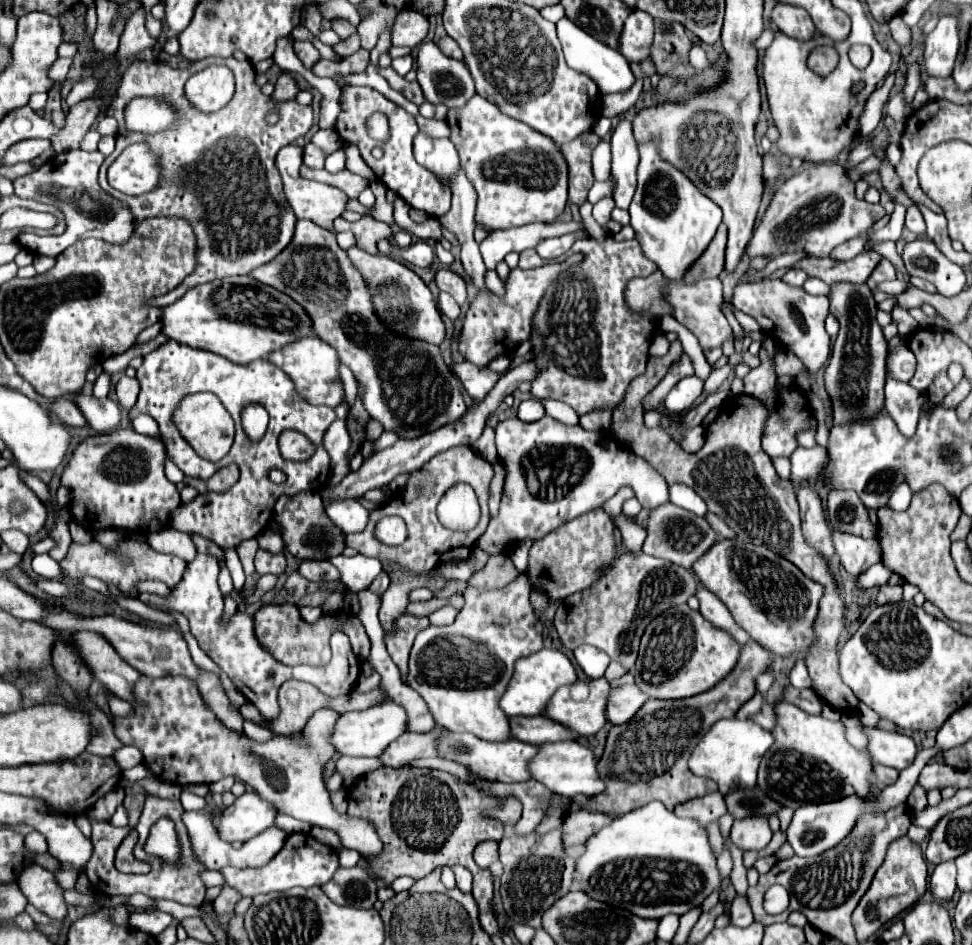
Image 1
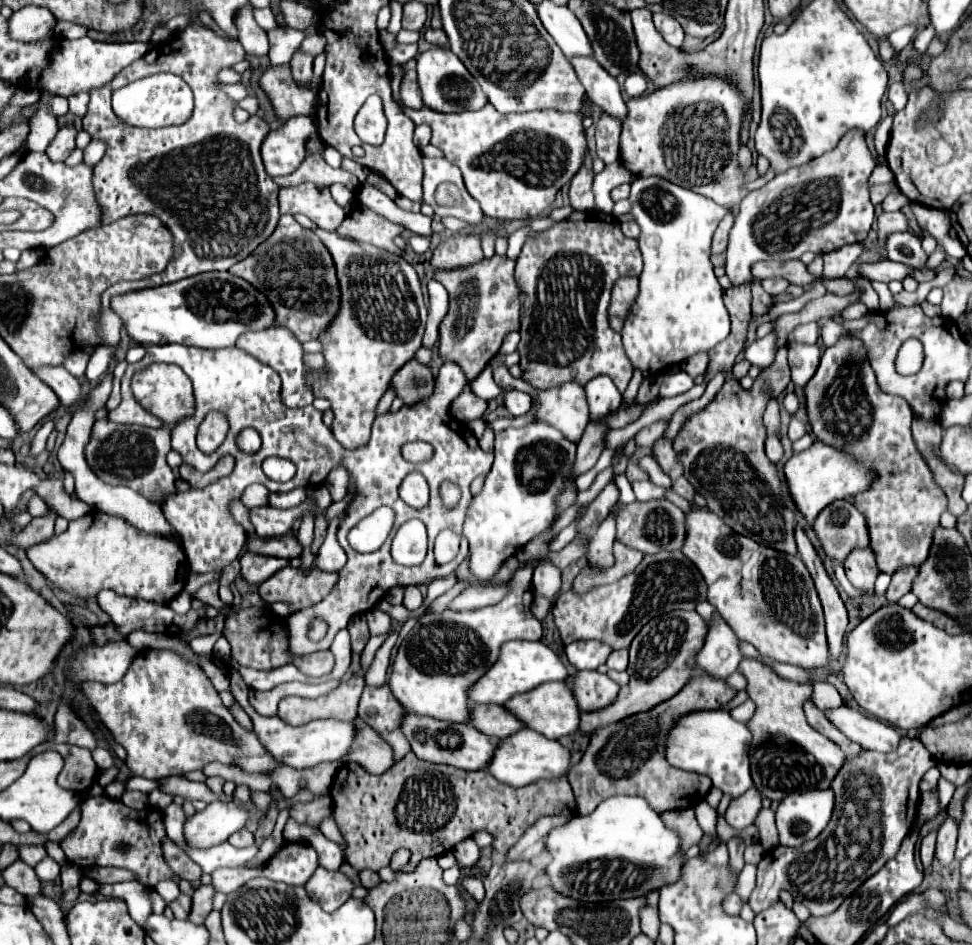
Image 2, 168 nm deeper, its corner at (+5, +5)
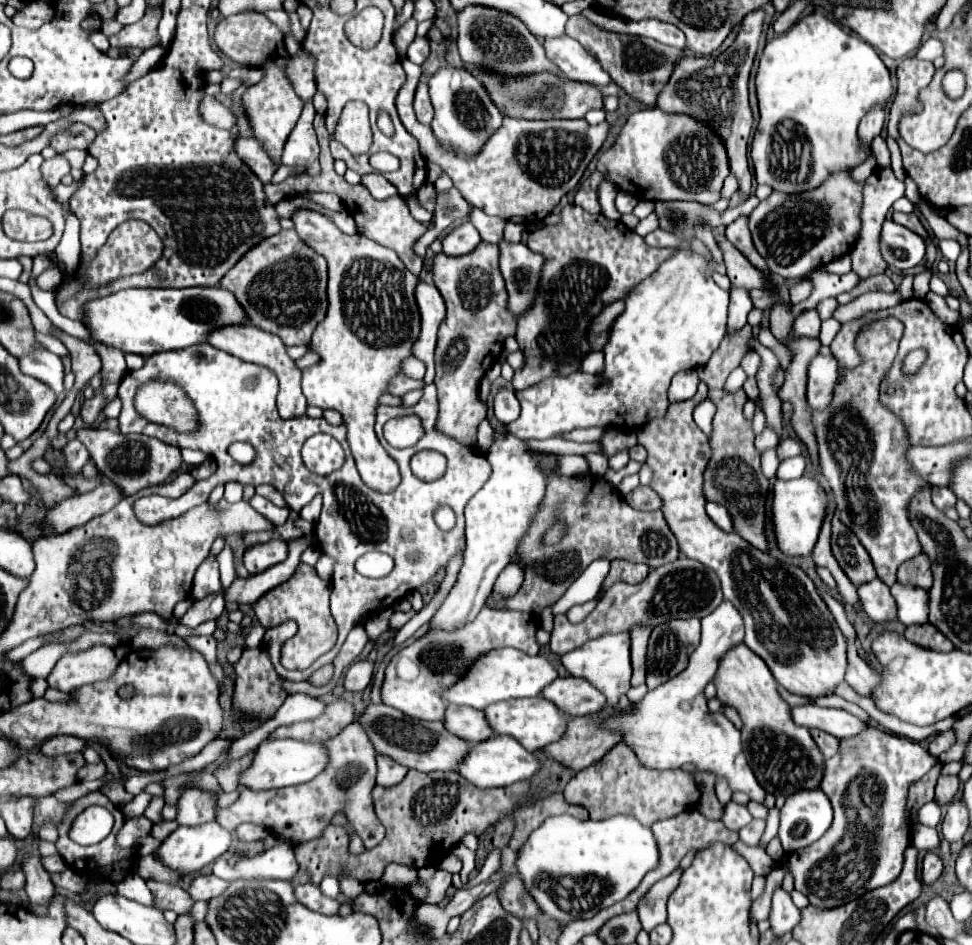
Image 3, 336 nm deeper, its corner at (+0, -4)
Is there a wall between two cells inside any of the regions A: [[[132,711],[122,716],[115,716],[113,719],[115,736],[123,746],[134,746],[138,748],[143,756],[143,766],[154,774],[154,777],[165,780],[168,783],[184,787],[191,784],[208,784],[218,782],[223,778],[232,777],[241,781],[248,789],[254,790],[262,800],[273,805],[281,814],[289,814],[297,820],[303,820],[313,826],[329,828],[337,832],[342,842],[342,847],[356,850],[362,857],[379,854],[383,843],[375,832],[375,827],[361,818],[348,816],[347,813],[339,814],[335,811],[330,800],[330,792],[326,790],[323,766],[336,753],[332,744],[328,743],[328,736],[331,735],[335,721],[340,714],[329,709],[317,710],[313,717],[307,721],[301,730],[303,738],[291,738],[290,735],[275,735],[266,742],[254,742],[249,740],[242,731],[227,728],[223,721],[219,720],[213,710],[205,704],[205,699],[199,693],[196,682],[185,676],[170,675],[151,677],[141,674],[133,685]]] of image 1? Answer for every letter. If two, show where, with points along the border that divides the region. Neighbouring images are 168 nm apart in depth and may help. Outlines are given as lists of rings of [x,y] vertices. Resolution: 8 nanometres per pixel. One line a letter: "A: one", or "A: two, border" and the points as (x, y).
A: one

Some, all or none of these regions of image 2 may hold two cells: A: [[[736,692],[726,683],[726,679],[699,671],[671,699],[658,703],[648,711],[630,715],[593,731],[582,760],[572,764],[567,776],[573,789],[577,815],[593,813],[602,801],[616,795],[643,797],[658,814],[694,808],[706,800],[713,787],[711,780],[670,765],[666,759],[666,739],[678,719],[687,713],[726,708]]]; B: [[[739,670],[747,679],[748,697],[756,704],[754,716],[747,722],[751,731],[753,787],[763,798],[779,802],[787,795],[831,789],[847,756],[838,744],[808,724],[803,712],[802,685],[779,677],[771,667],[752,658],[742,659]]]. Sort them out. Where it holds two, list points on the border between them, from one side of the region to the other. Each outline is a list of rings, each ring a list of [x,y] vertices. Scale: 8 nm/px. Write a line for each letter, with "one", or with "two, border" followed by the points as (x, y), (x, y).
A: one
B: one

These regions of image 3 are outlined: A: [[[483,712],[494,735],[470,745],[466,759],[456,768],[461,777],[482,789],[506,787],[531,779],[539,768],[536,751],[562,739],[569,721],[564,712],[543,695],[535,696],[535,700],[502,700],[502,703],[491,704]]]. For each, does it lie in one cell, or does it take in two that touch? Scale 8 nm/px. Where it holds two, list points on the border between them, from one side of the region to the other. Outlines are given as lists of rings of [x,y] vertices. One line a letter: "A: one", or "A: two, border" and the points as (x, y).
A: two, border (494, 735), (510, 735), (529, 751), (535, 753)

